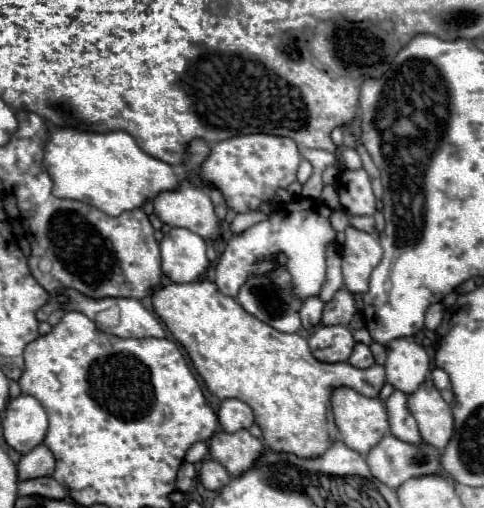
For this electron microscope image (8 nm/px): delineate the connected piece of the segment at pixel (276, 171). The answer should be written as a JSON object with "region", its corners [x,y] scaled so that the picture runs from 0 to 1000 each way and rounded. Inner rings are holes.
{"region":[[[494,266],[477,270],[452,281],[440,281],[432,293],[428,313],[411,329],[411,352],[428,368],[444,368],[457,376],[465,400],[486,415],[486,419],[510,419],[510,415],[531,415],[539,400],[560,396],[572,372],[593,372],[614,344],[622,305],[610,285],[610,278],[589,274],[589,270],[560,270],[560,266]]]}

